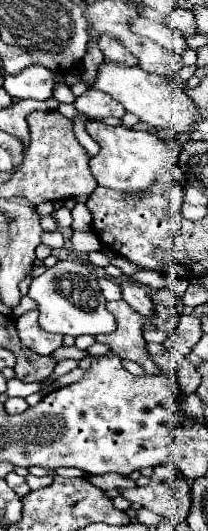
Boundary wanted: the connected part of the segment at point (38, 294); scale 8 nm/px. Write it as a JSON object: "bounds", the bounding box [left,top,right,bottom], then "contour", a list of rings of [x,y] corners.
{"bounds":[29,259,115,337],"contour":[[[59,259],[53,267],[47,267],[45,273],[33,277],[29,285],[29,297],[37,301],[37,309],[41,313],[39,325],[45,331],[79,337],[79,335],[111,333],[115,329],[115,319],[105,309],[105,299],[97,285],[97,277],[83,263]]]}

